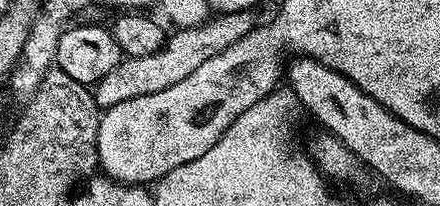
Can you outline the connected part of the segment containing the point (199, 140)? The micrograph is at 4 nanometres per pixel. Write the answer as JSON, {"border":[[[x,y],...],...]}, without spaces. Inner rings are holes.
{"border":[[[260,24],[252,29],[249,34],[242,36],[234,44],[230,44],[228,48],[221,54],[214,55],[212,59],[206,60],[204,64],[199,65],[184,80],[174,84],[172,87],[166,88],[164,91],[154,92],[152,95],[140,95],[134,99],[128,99],[125,102],[114,104],[105,109],[100,115],[100,127],[96,133],[96,144],[94,154],[100,157],[101,171],[106,172],[107,177],[121,184],[152,184],[164,177],[174,168],[178,168],[182,164],[186,164],[190,160],[196,160],[198,156],[202,156],[202,152],[210,152],[210,148],[214,148],[217,137],[226,132],[226,128],[230,128],[230,124],[234,124],[234,120],[238,120],[238,116],[242,116],[242,112],[246,112],[248,106],[252,106],[256,102],[262,101],[277,89],[276,81],[281,81],[282,66],[280,70],[280,53],[291,52],[293,55],[300,56],[300,40],[292,38],[292,40],[276,40],[276,36],[270,32],[270,24]]]}

